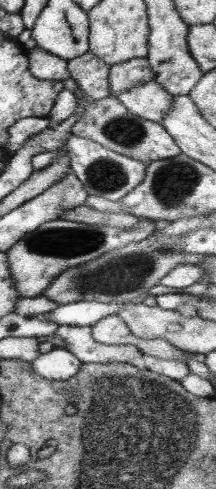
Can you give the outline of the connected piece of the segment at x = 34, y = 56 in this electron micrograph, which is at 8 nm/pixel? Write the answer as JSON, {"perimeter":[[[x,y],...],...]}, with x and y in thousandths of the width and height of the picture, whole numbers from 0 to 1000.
{"perimeter":[[[167,94],[130,104],[134,145],[171,162],[301,166],[324,160],[310,143],[315,123],[264,117],[236,106]]]}

